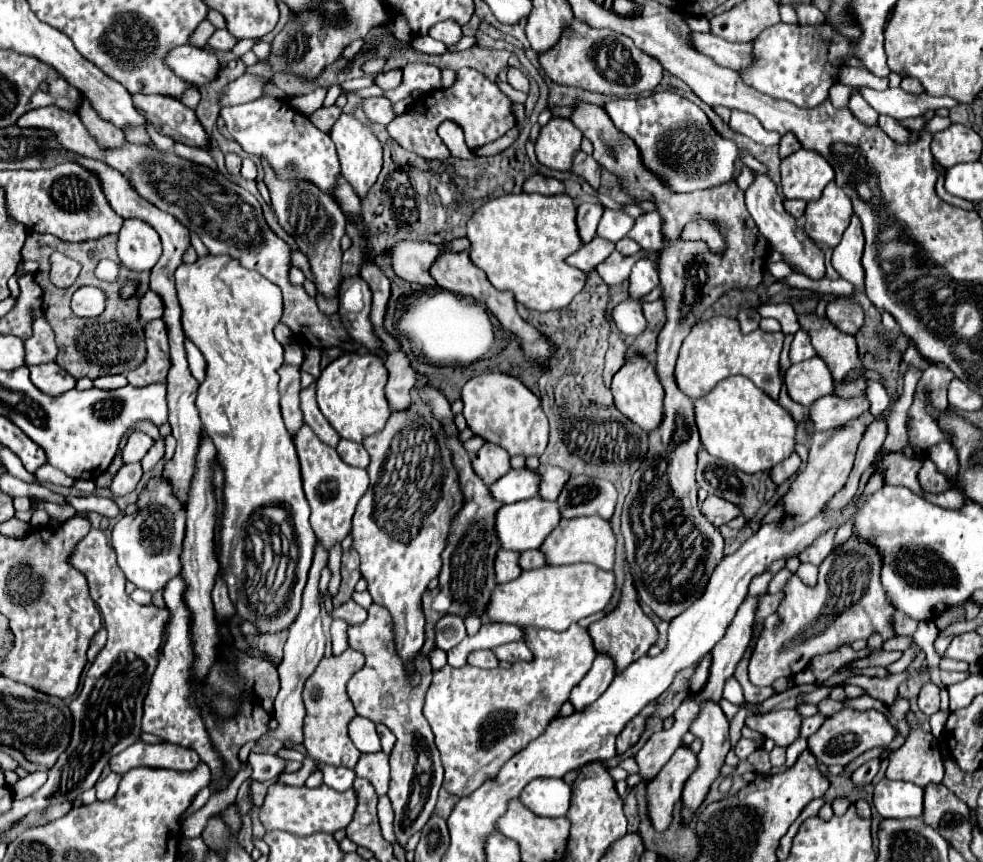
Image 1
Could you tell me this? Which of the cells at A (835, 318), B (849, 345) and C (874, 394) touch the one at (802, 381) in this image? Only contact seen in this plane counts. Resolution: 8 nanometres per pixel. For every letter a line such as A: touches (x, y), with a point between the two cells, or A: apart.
A: apart
B: touches (829, 370)
C: apart

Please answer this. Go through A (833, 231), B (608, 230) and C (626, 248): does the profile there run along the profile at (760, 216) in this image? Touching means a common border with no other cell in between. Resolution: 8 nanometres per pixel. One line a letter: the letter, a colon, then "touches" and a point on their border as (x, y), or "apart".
A: touches (808, 235)
B: apart
C: apart

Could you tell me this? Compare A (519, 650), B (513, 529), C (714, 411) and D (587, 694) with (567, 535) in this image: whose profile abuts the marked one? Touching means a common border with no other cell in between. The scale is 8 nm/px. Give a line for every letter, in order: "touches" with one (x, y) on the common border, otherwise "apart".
A: apart
B: touches (549, 533)
C: apart
D: apart

